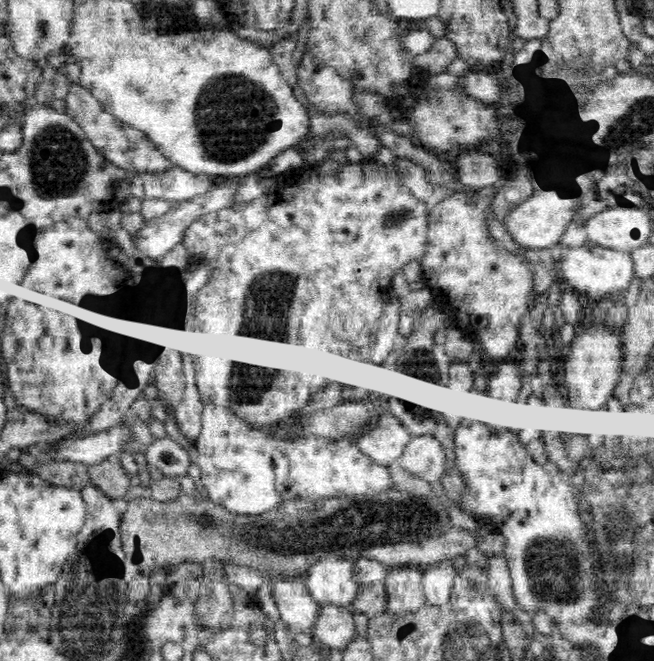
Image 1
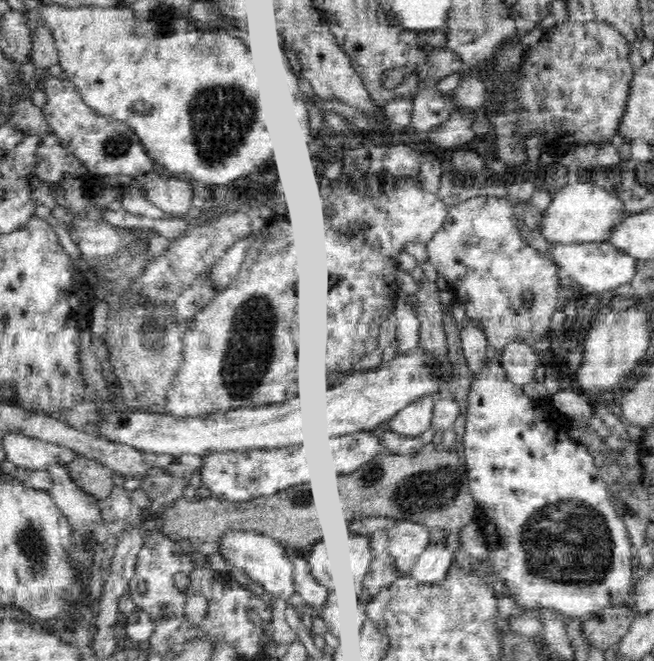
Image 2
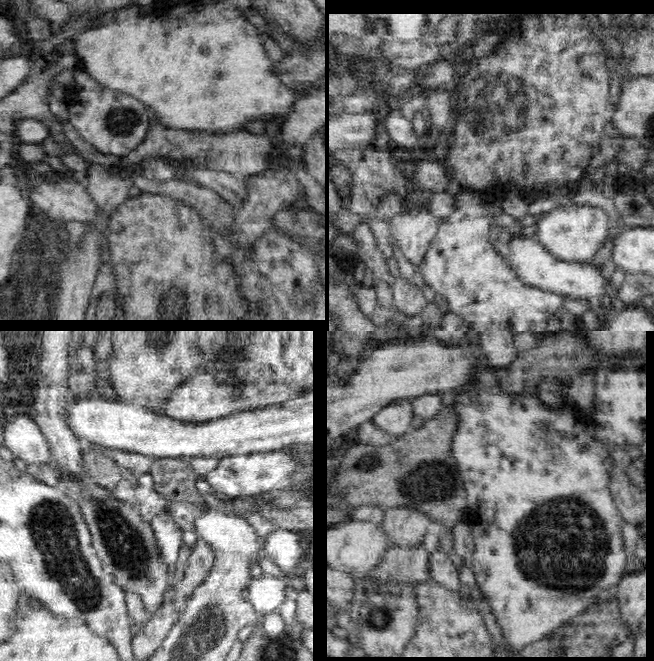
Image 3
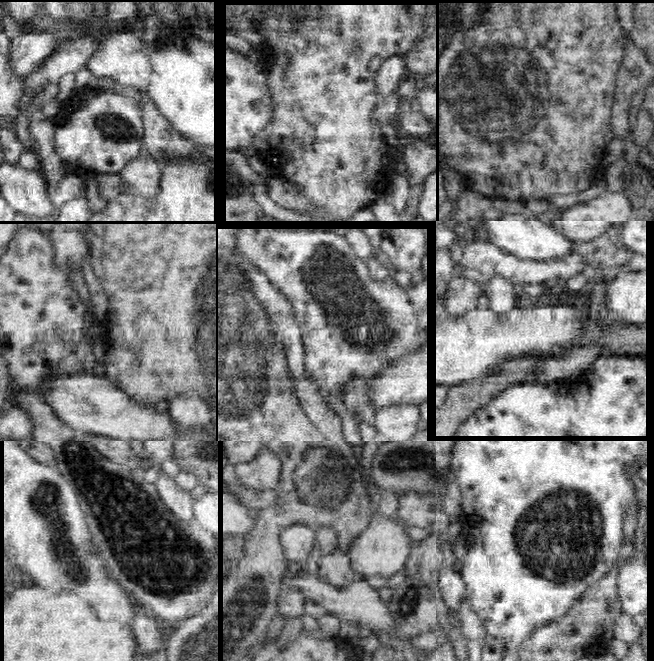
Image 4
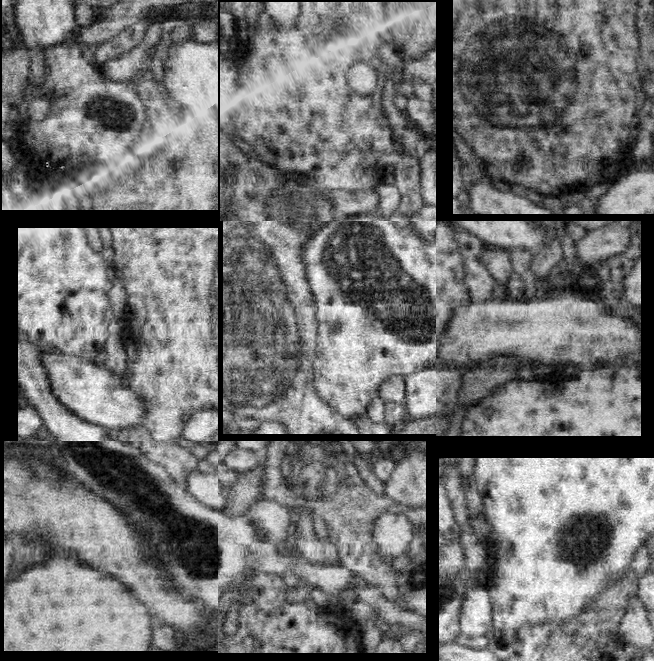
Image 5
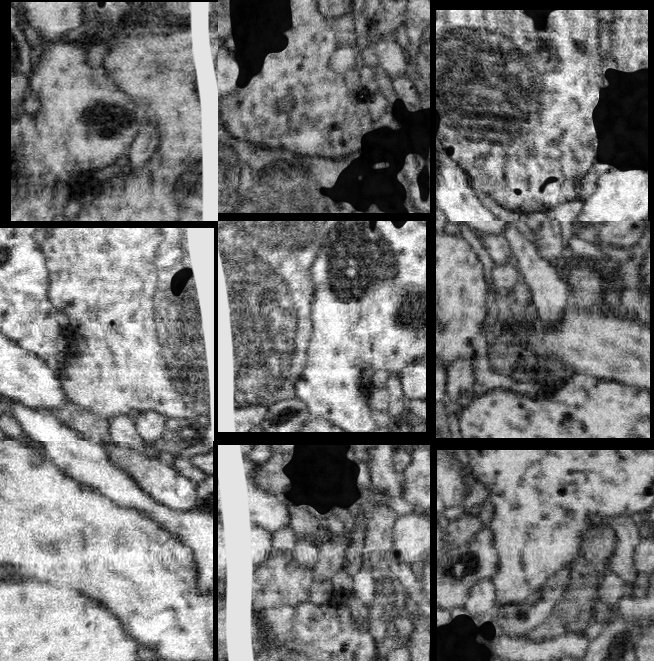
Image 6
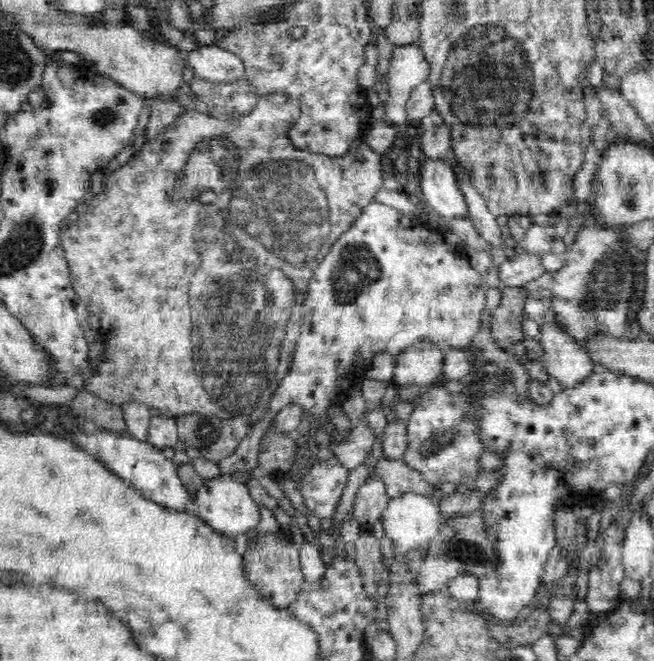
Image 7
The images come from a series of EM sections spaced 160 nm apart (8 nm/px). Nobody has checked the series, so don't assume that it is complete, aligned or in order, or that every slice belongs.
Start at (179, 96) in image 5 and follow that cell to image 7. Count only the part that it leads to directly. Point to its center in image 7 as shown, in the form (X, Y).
(213, 63)

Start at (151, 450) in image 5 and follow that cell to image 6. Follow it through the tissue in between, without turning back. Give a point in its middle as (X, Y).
(122, 431)

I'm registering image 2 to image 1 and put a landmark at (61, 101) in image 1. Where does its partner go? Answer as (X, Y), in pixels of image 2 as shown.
(46, 109)

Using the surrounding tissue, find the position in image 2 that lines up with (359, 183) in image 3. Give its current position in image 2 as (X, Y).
(374, 166)

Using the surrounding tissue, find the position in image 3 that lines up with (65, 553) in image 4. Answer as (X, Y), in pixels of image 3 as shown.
(71, 569)

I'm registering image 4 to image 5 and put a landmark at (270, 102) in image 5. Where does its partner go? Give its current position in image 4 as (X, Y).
(269, 112)

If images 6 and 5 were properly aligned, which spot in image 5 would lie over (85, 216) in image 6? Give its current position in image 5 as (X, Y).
(108, 191)

